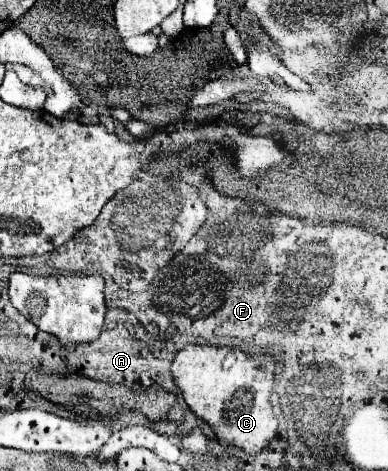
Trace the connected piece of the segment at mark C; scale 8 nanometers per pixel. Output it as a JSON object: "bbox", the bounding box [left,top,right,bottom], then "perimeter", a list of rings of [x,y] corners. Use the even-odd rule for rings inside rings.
{"bbox":[172,345,278,455],"perimeter":[[[190,345],[172,361],[172,379],[190,411],[206,421],[222,447],[238,447],[250,455],[270,445],[278,421],[268,401],[276,361],[268,355],[250,357],[230,347]]]}

